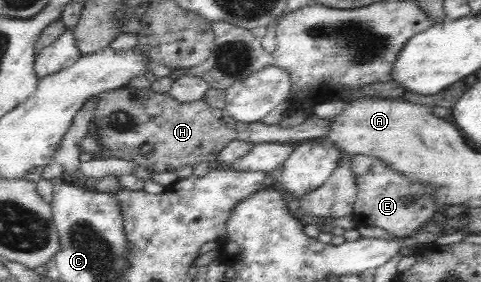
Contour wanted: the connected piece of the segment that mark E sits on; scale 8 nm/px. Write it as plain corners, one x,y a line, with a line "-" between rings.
356,155
350,157
356,175
356,200
352,219
357,227
373,226
393,233
396,239
405,239
419,232
433,217
439,205
431,198
429,188
413,183
404,175
389,168
385,162
373,156

